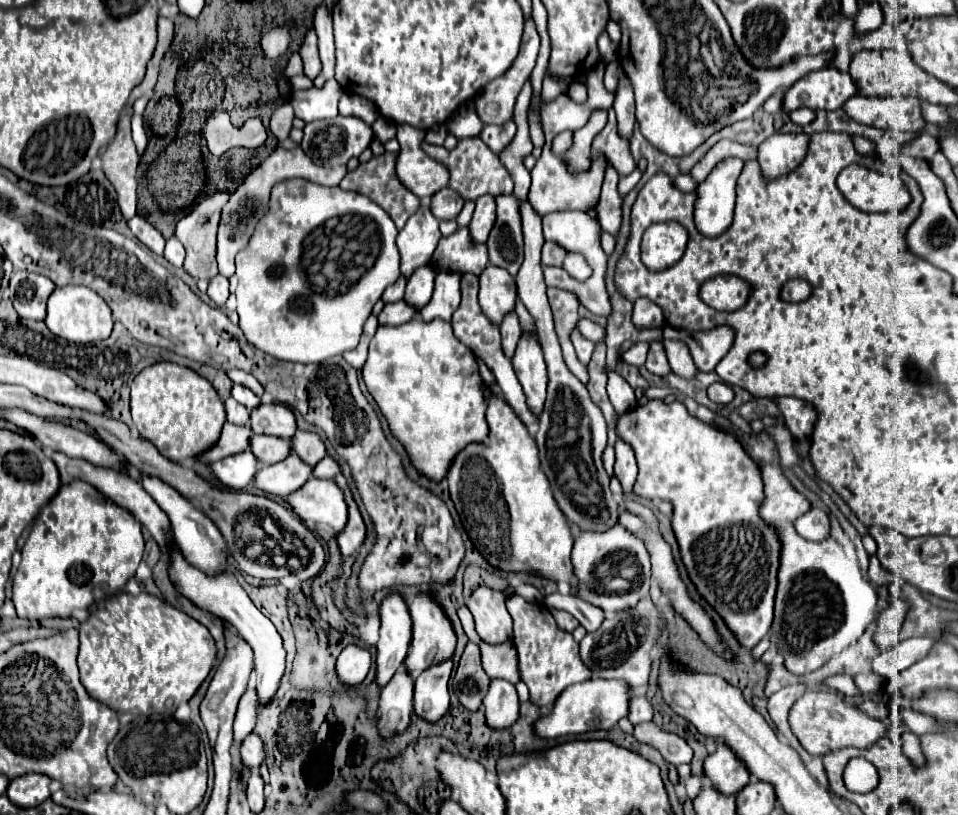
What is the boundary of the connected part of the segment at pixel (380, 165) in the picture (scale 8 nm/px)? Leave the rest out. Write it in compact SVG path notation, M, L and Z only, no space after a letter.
M383 152L381 156L373 156L369 162L359 164L353 172L347 172L347 176L341 180L343 190L355 190L365 196L369 196L373 202L377 202L395 222L395 226L401 230L407 222L409 216L415 214L415 204L411 204L411 192L405 188L395 174L395 162L397 162L399 152Z

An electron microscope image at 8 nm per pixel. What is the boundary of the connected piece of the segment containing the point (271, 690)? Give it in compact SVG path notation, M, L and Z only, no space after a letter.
M177 548L169 556L169 576L175 584L175 588L181 590L183 596L187 596L199 608L209 610L211 614L217 614L223 620L231 622L237 628L237 632L241 634L241 638L253 648L253 652L255 652L255 688L257 688L257 696L259 696L259 702L267 702L275 694L275 690L279 686L279 680L283 676L283 670L285 670L285 650L283 650L281 636L275 630L273 622L269 618L265 618L255 608L255 604L249 600L247 592L239 586L239 582L233 574L225 572L225 574L219 574L219 576L213 576L213 578L205 576L195 566L185 562L185 558L181 556L181 552Z

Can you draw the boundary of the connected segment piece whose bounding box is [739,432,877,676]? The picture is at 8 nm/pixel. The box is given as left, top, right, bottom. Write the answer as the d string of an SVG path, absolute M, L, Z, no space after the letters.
M767 432L753 434L753 436L739 436L739 442L743 444L747 454L751 452L751 458L759 464L759 470L761 470L761 476L763 476L765 498L761 502L759 516L767 522L767 526L771 526L777 532L777 538L781 542L781 566L779 566L779 574L777 574L779 584L777 584L777 596L775 596L775 618L773 618L773 624L771 624L769 640L777 646L779 654L783 656L785 668L795 676L805 676L809 672L815 672L823 664L827 664L827 660L831 660L833 656L841 654L845 650L845 642L855 644L861 638L861 634L865 632L865 628L875 622L877 592L875 592L875 586L873 586L873 590L859 590L859 586L871 586L871 582L867 582L863 578L857 562L851 564L847 560L847 556L845 556L845 552L839 544L809 542L795 532L793 522L801 514L805 514L811 506L809 506L807 498L803 494L795 492L793 486L789 484L789 480L783 476L781 466L779 466L779 456L775 452L775 444L773 444L773 440L769 440Z

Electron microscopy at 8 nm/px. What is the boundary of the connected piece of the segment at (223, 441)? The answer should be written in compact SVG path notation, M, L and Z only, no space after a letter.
M225 424L221 430L221 436L217 440L217 444L213 444L213 448L205 450L205 454L201 454L201 462L217 462L225 456L237 454L237 452L245 452L249 448L249 436L251 436L251 428L249 426L235 426L235 424Z

